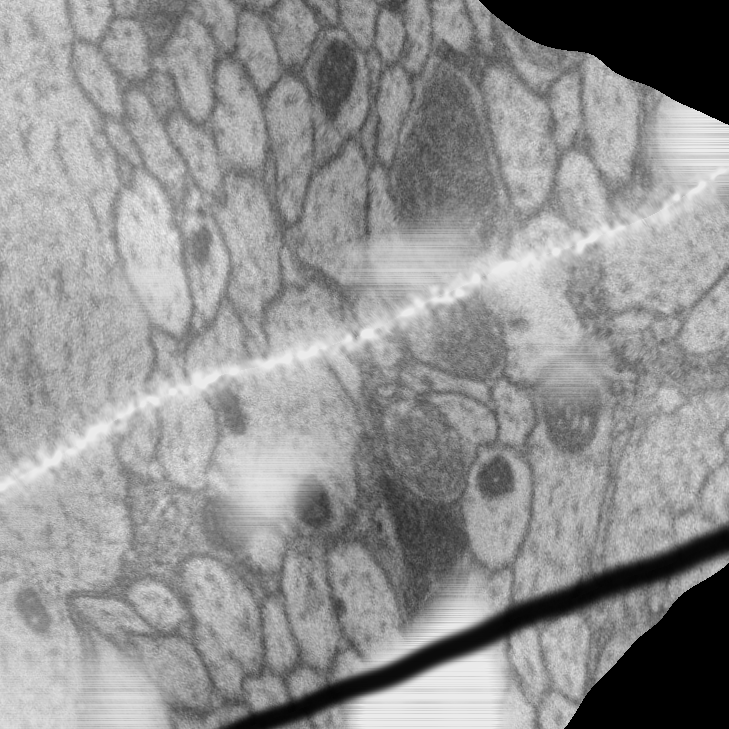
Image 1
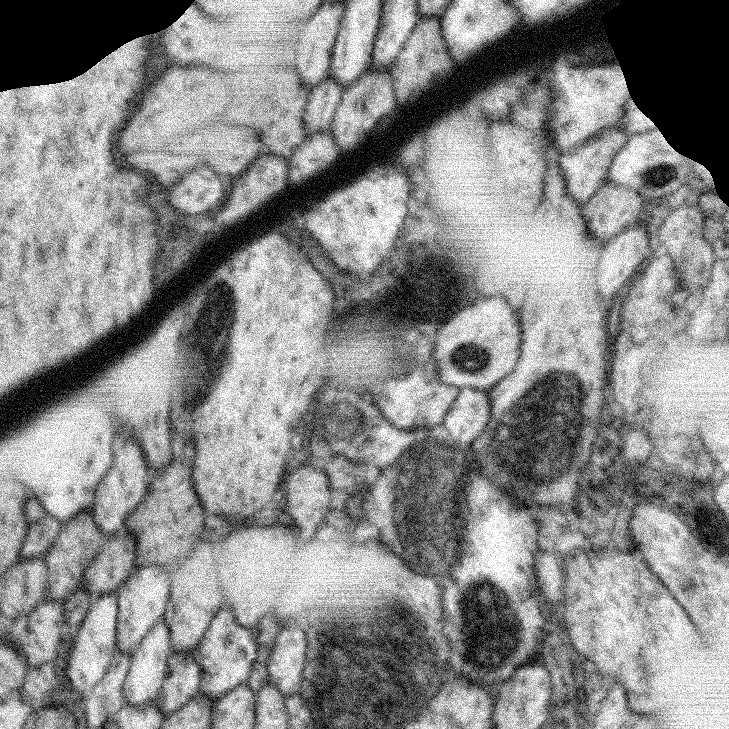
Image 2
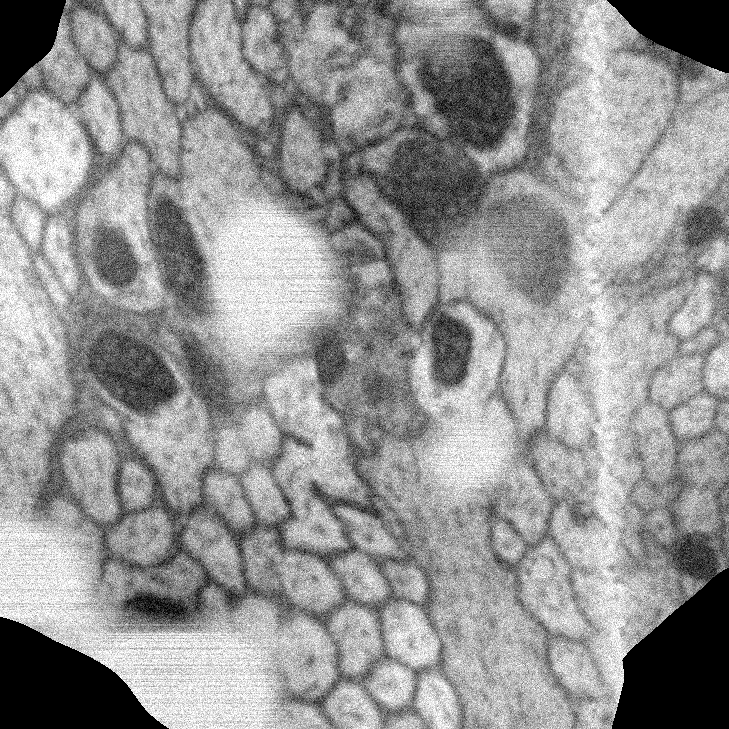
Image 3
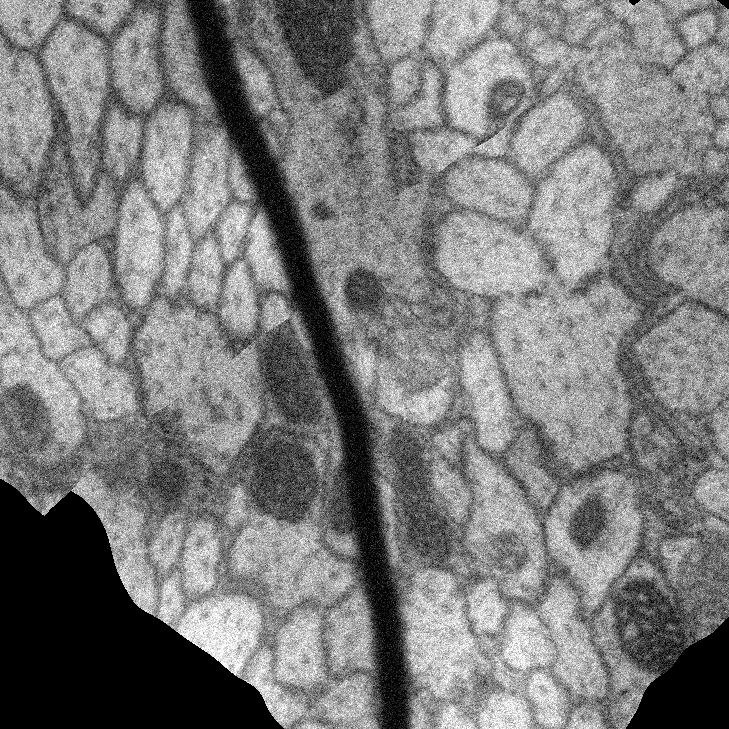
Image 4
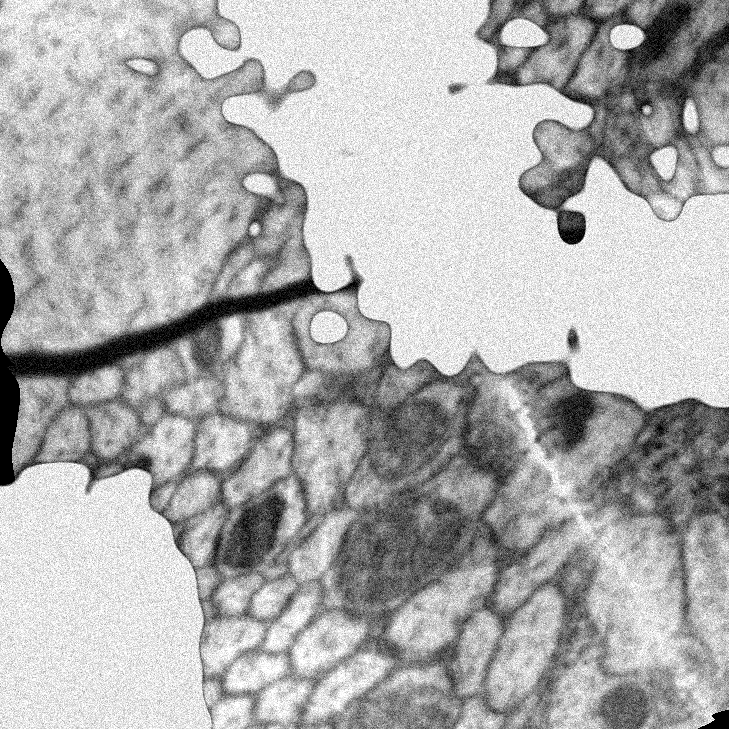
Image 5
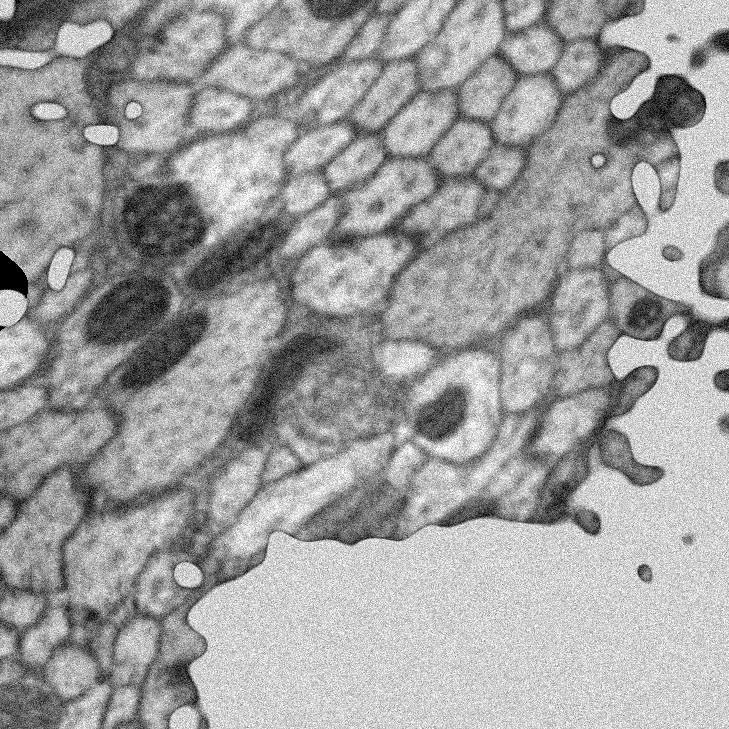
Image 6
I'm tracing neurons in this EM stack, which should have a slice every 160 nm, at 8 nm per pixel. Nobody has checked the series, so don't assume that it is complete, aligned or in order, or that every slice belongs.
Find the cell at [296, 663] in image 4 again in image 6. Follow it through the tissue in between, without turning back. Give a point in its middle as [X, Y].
[15, 405]

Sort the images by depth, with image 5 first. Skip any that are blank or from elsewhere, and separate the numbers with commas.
5, 1, 2, 3, 6, 4

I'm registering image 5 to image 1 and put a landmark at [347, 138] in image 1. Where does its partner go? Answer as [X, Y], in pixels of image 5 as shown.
[280, 521]

